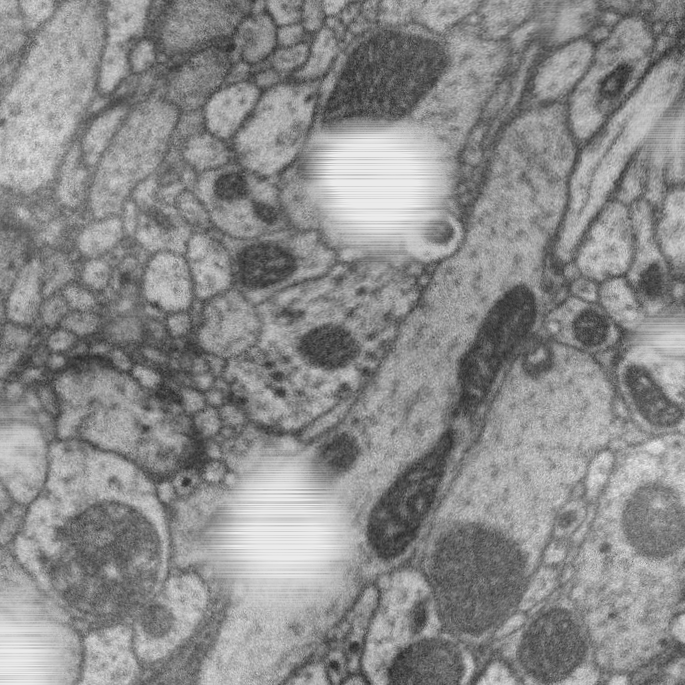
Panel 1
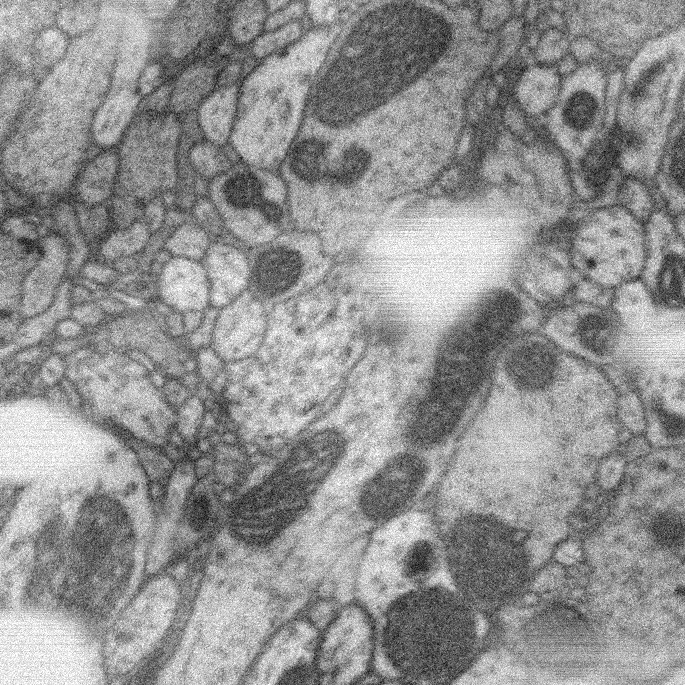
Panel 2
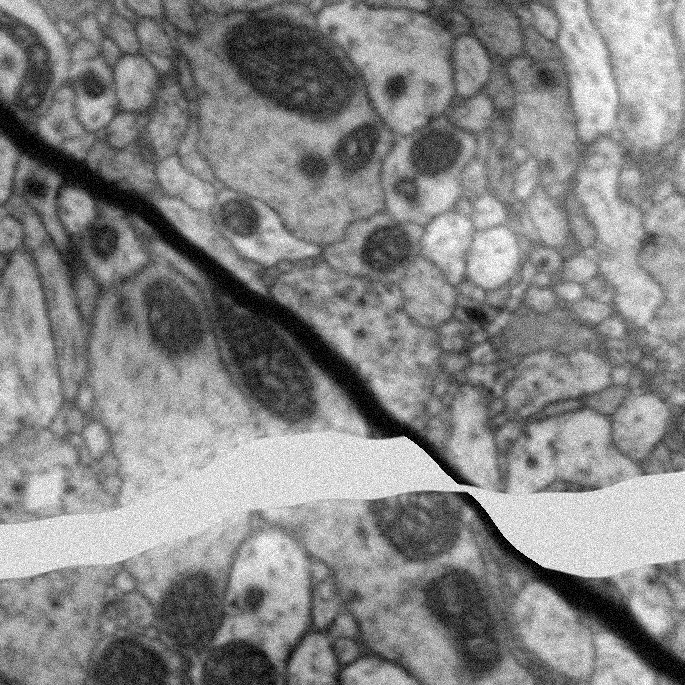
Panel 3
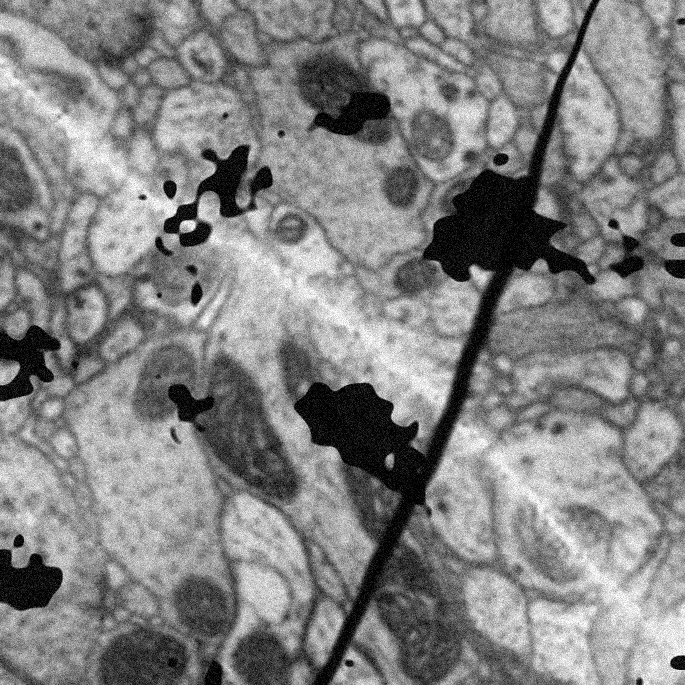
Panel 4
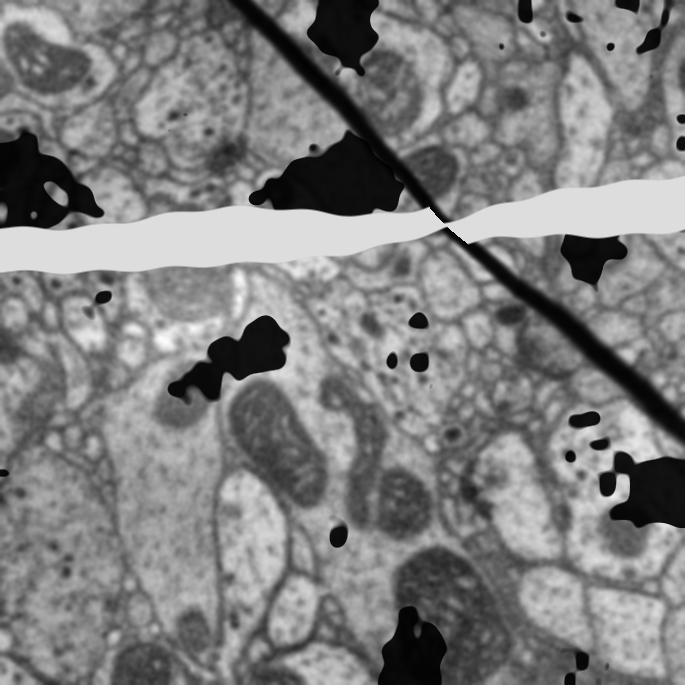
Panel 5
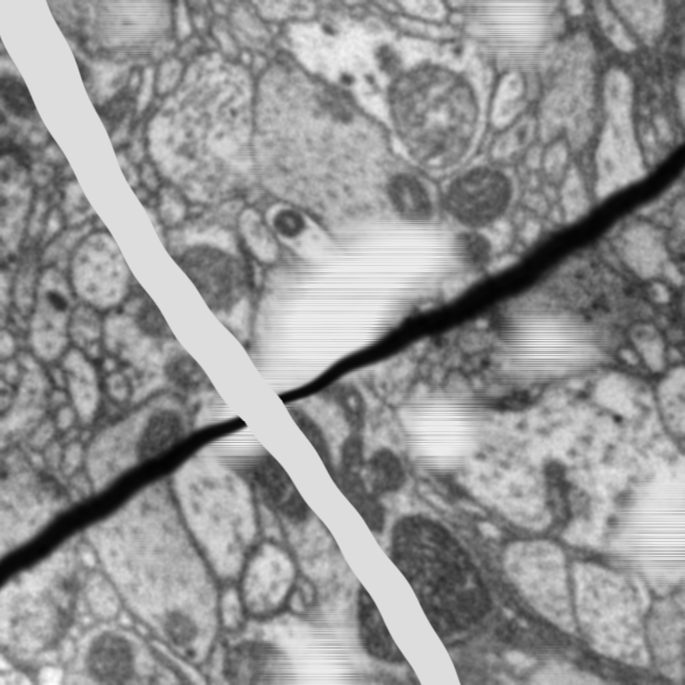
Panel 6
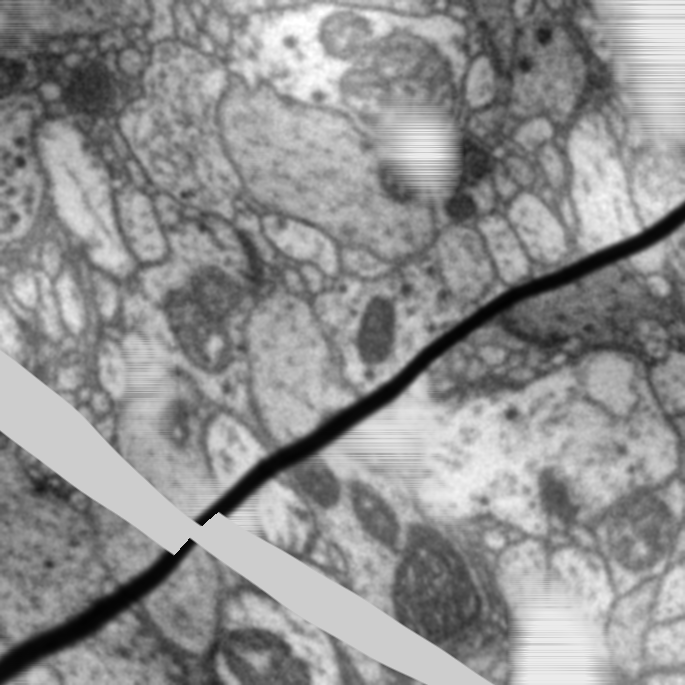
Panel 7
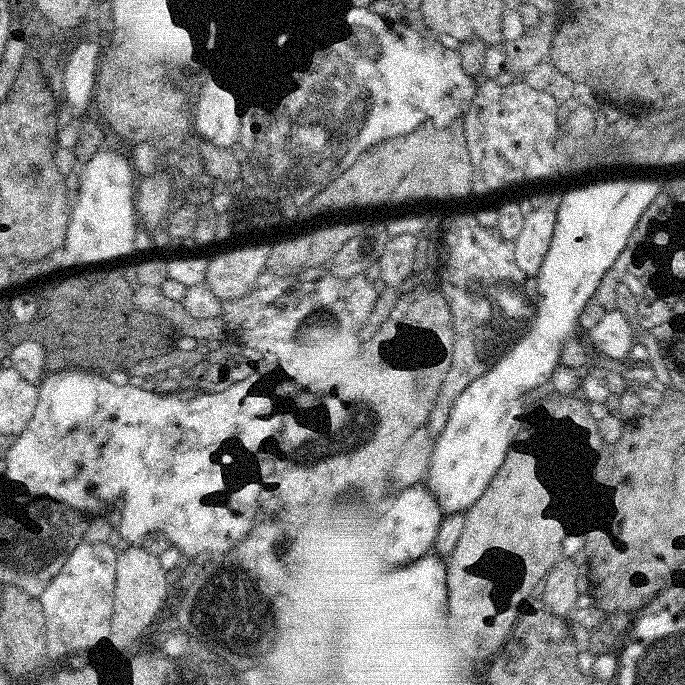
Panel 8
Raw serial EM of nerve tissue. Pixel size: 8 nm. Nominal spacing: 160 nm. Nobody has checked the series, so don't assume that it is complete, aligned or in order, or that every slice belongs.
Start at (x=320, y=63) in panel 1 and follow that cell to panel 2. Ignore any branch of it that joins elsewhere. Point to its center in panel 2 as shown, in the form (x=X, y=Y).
(x=325, y=8)

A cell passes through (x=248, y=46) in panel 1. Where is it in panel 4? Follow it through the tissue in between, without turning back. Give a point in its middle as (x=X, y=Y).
(x=450, y=7)

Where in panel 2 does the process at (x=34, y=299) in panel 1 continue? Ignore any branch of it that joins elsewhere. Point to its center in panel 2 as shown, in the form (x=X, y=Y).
(x=39, y=287)

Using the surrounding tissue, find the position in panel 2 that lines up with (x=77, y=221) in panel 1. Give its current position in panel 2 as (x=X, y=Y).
(x=95, y=240)

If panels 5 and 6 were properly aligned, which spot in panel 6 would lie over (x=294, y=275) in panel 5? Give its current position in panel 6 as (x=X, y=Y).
(x=303, y=256)

